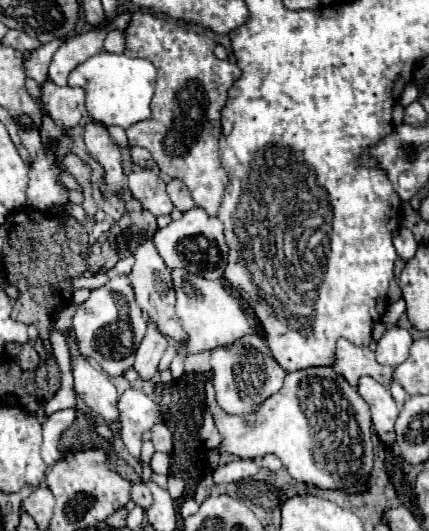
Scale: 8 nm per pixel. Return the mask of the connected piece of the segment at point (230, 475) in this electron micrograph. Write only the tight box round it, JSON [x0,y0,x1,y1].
[214,459,260,483]

